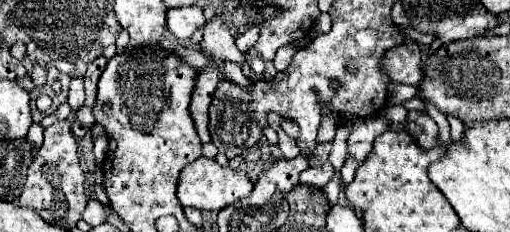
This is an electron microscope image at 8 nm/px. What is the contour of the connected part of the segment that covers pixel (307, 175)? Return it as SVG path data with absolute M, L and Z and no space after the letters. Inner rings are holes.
M326 162L326 164L318 166L318 168L304 170L300 174L300 182L302 184L312 184L316 188L322 188L322 186L326 186L332 180L332 176L334 176L334 166L330 162Z

